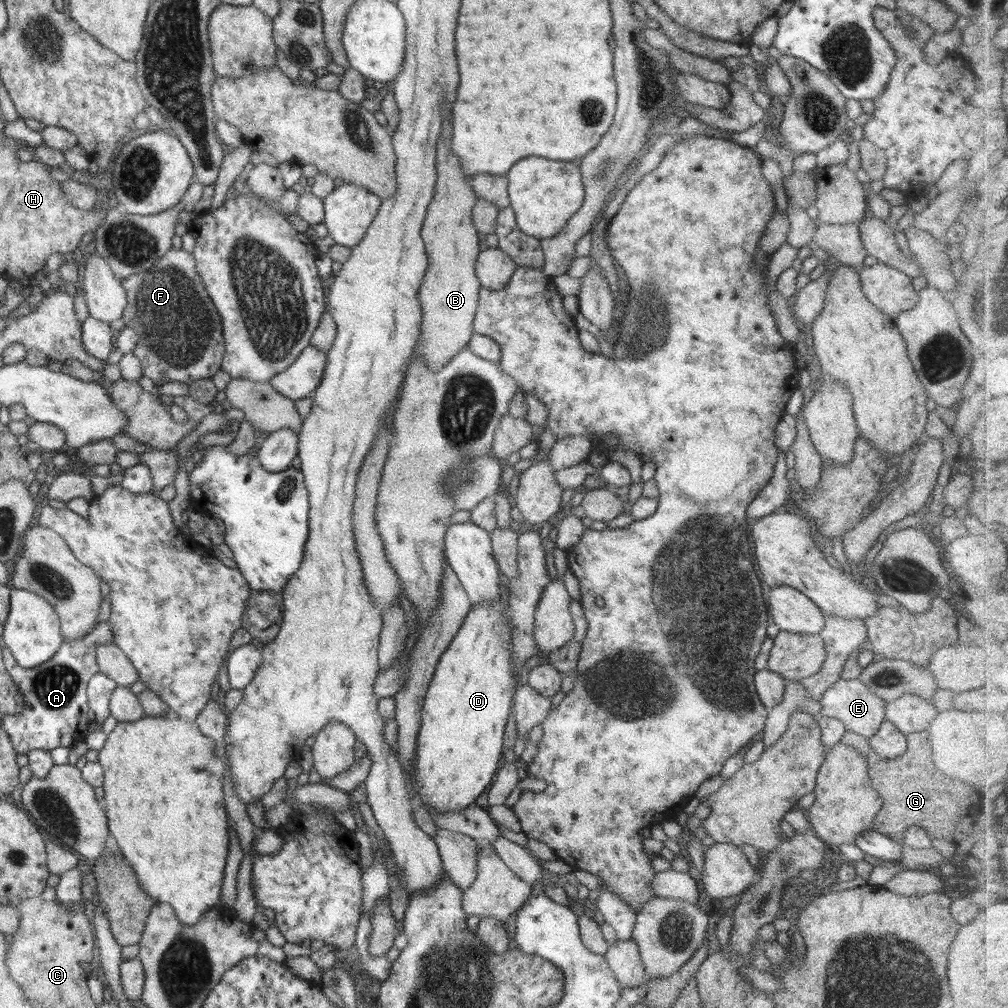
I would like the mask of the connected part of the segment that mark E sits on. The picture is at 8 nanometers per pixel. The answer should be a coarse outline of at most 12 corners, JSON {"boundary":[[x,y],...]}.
{"boundary":[[858,679],[824,691],[815,716],[872,738],[887,701]]}

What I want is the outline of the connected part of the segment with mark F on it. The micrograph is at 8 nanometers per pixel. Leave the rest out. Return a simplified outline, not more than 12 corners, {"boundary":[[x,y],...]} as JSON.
{"boundary":[[192,253],[122,279],[131,353],[158,386],[211,378],[222,322]]}

